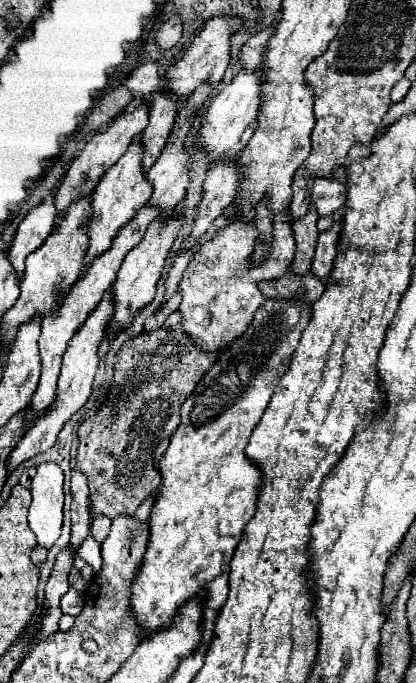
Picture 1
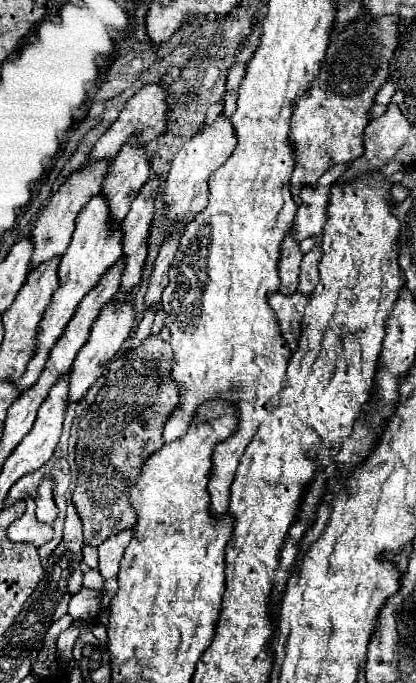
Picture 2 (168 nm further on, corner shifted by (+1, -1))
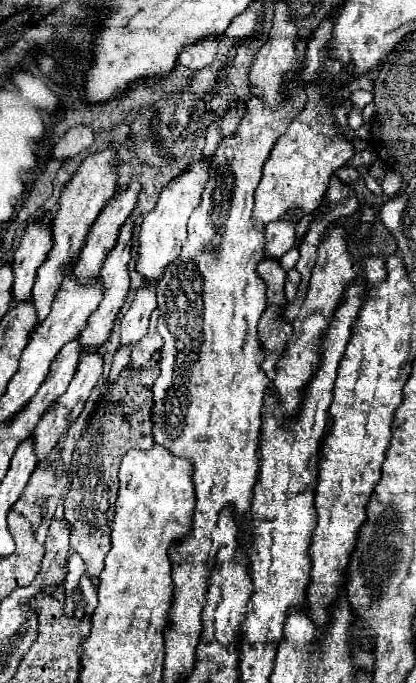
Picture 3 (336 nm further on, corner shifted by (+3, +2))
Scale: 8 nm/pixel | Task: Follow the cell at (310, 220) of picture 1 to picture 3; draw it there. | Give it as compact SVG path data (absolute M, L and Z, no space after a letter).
M266 258L256 268L262 276L262 280L268 286L268 304L286 304L284 296L284 282L286 282L286 270L280 266L278 260Z

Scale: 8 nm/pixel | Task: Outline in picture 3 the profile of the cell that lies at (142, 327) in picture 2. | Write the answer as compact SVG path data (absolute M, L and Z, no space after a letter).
M126 344L124 348L118 348L118 352L114 354L114 362L112 362L112 370L110 370L108 382L114 382L118 378L118 374L122 372L122 368L130 362L130 352L132 352L132 344Z

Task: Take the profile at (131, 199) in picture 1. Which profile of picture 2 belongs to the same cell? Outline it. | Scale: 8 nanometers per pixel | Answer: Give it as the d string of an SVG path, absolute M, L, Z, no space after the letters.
M96 195L96 197L90 199L90 203L78 215L76 231L72 235L70 247L68 247L66 255L60 259L60 267L58 267L60 287L58 287L58 291L54 291L52 301L46 307L42 323L38 327L38 351L34 351L30 363L26 365L26 373L20 379L14 381L14 387L20 393L30 389L38 381L38 377L40 377L40 373L44 369L44 363L46 363L46 359L50 355L50 349L56 345L56 341L64 333L64 329L66 329L68 321L74 317L80 301L84 299L84 295L90 289L94 289L100 283L100 279L106 275L106 271L110 271L110 267L120 257L122 257L122 235L120 235L120 229L110 231L110 209L108 209L108 203L106 203L106 199L102 195Z

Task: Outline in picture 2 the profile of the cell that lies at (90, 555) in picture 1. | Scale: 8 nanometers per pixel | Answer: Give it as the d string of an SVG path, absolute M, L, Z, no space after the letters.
M90 569L86 575L84 575L84 583L82 583L86 589L98 589L98 591L102 591L102 587L104 587L104 579L102 579L102 575L100 575L100 571L98 569Z

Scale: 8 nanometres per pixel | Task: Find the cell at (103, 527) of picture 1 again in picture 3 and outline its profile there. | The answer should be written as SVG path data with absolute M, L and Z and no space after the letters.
M72 552L70 554L70 558L68 558L68 588L66 588L66 608L70 608L70 606L74 606L72 604L72 600L70 600L70 592L78 586L78 580L80 580L80 576L84 574L84 560L76 554L76 552Z

